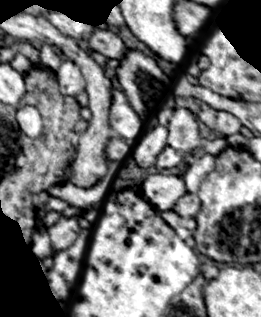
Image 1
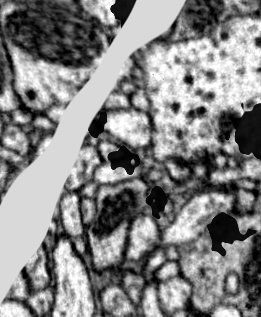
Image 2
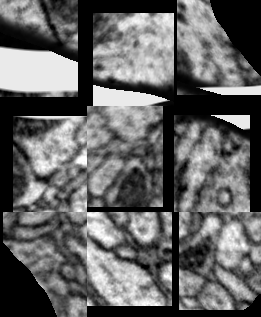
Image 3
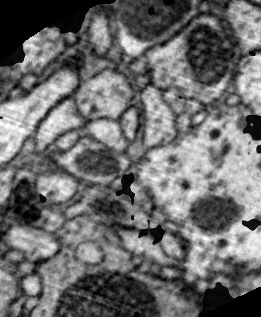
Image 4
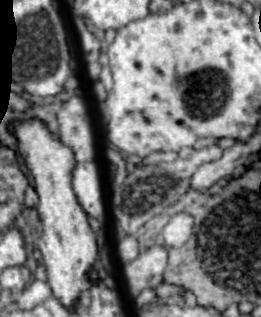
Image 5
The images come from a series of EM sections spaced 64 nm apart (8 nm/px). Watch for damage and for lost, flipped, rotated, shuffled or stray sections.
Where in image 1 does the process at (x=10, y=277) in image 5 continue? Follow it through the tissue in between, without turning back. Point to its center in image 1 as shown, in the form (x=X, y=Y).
(x=189, y=14)

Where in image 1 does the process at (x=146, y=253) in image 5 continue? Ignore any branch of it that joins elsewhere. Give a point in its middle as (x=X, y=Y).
(x=71, y=84)

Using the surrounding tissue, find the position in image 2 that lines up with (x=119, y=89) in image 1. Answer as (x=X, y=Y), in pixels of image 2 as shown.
(x=131, y=258)

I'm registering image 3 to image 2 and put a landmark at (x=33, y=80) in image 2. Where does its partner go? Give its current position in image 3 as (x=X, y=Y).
(x=44, y=159)

